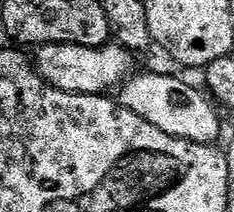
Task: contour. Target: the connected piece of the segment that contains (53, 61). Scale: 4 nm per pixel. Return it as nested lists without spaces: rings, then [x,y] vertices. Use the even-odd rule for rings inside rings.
[[[48,44],[37,47],[32,61],[48,84],[73,94],[106,94],[109,86],[121,87],[135,73],[135,55],[117,44],[84,48],[76,44]],[[38,54],[38,55],[37,55]]]

